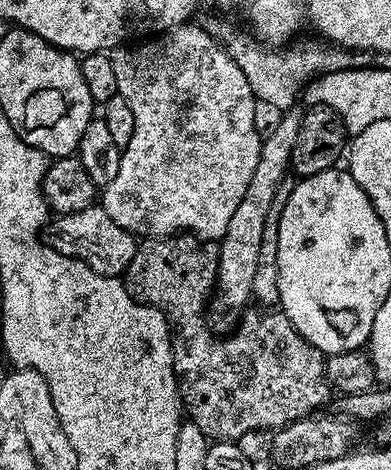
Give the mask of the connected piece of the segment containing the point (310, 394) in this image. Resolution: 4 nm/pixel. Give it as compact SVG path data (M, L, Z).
M191 233L148 237L137 246L134 261L124 270L122 282L137 303L157 307L168 321L176 387L187 418L198 425L210 441L240 441L251 431L272 433L297 419L309 418L323 408L320 406L334 391L326 374L324 352L303 339L279 309L264 311L261 315L253 309L245 310L230 337L214 334L206 318L206 308L216 286L219 260L220 248L215 242L201 241Z

